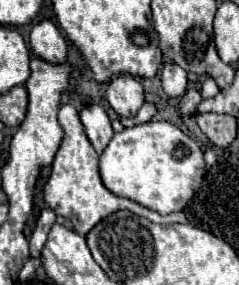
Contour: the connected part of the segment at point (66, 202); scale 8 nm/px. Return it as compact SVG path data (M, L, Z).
M63 105L59 109L59 125L63 129L63 141L61 141L61 147L53 159L53 165L51 165L51 175L43 187L43 197L45 197L45 205L51 207L57 215L63 215L71 221L73 229L79 233L79 235L87 235L101 219L109 217L111 213L119 211L119 209L129 209L131 213L135 215L141 215L141 217L147 217L151 219L153 223L163 223L163 225L171 225L171 223L187 223L187 217L183 211L175 211L171 215L159 215L147 207L141 207L139 203L131 201L131 199L123 199L123 197L117 197L113 195L103 183L101 183L101 177L99 177L99 155L95 153L93 145L89 143L85 131L83 131L83 125L81 125L81 119L79 119L79 113L73 105Z

